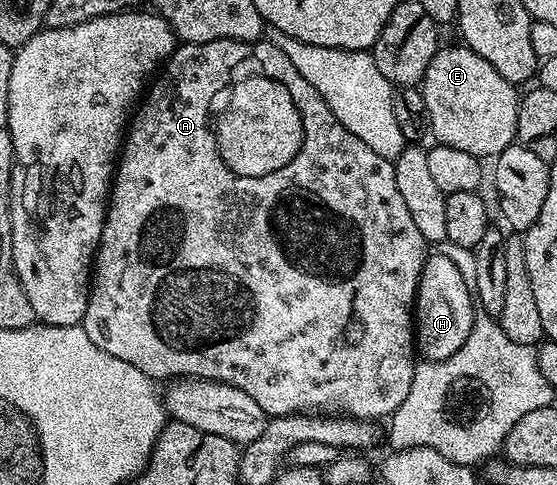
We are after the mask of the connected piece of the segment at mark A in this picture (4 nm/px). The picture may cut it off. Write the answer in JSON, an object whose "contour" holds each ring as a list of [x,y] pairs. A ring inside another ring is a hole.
{"contour":[[[218,39],[197,45],[181,44],[172,50],[162,72],[155,80],[151,82],[142,104],[135,110],[122,142],[122,152],[114,174],[108,211],[104,215],[104,230],[100,236],[100,247],[96,251],[86,315],[82,320],[82,328],[86,331],[86,335],[90,335],[90,340],[96,346],[102,347],[106,355],[114,355],[114,359],[122,359],[138,367],[138,371],[142,371],[150,378],[199,379],[238,387],[238,391],[246,391],[246,395],[250,395],[250,399],[254,399],[254,403],[258,403],[258,407],[262,407],[262,411],[268,414],[269,418],[285,417],[291,413],[305,411],[319,411],[324,415],[359,417],[362,421],[381,419],[380,417],[391,418],[402,403],[402,399],[406,399],[406,395],[410,392],[410,379],[414,379],[414,371],[418,364],[418,350],[414,344],[414,306],[416,288],[420,282],[420,272],[426,256],[426,242],[422,231],[418,231],[414,219],[410,219],[410,211],[406,211],[406,203],[398,191],[398,182],[394,180],[393,162],[387,161],[382,155],[377,155],[375,151],[370,151],[370,147],[366,147],[366,143],[362,143],[358,135],[346,131],[346,127],[342,127],[334,111],[330,111],[330,107],[322,99],[322,95],[318,95],[318,91],[314,91],[314,87],[310,87],[310,83],[306,83],[302,75],[298,75],[298,67],[294,67],[294,63],[290,63],[290,59],[286,59],[286,55],[282,55],[282,51],[278,51],[278,47],[267,39],[258,41]]]}

